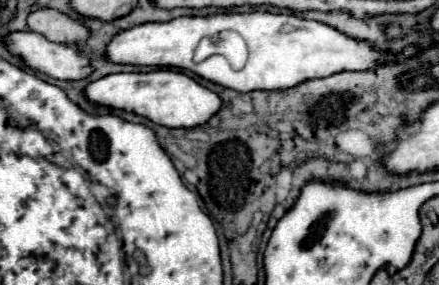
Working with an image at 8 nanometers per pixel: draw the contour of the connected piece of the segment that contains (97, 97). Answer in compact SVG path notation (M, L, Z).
M175 71L107 75L89 83L83 89L83 95L95 105L135 113L163 127L197 127L201 123L207 123L211 115L215 115L221 107L221 99L213 91L199 85L185 73Z

